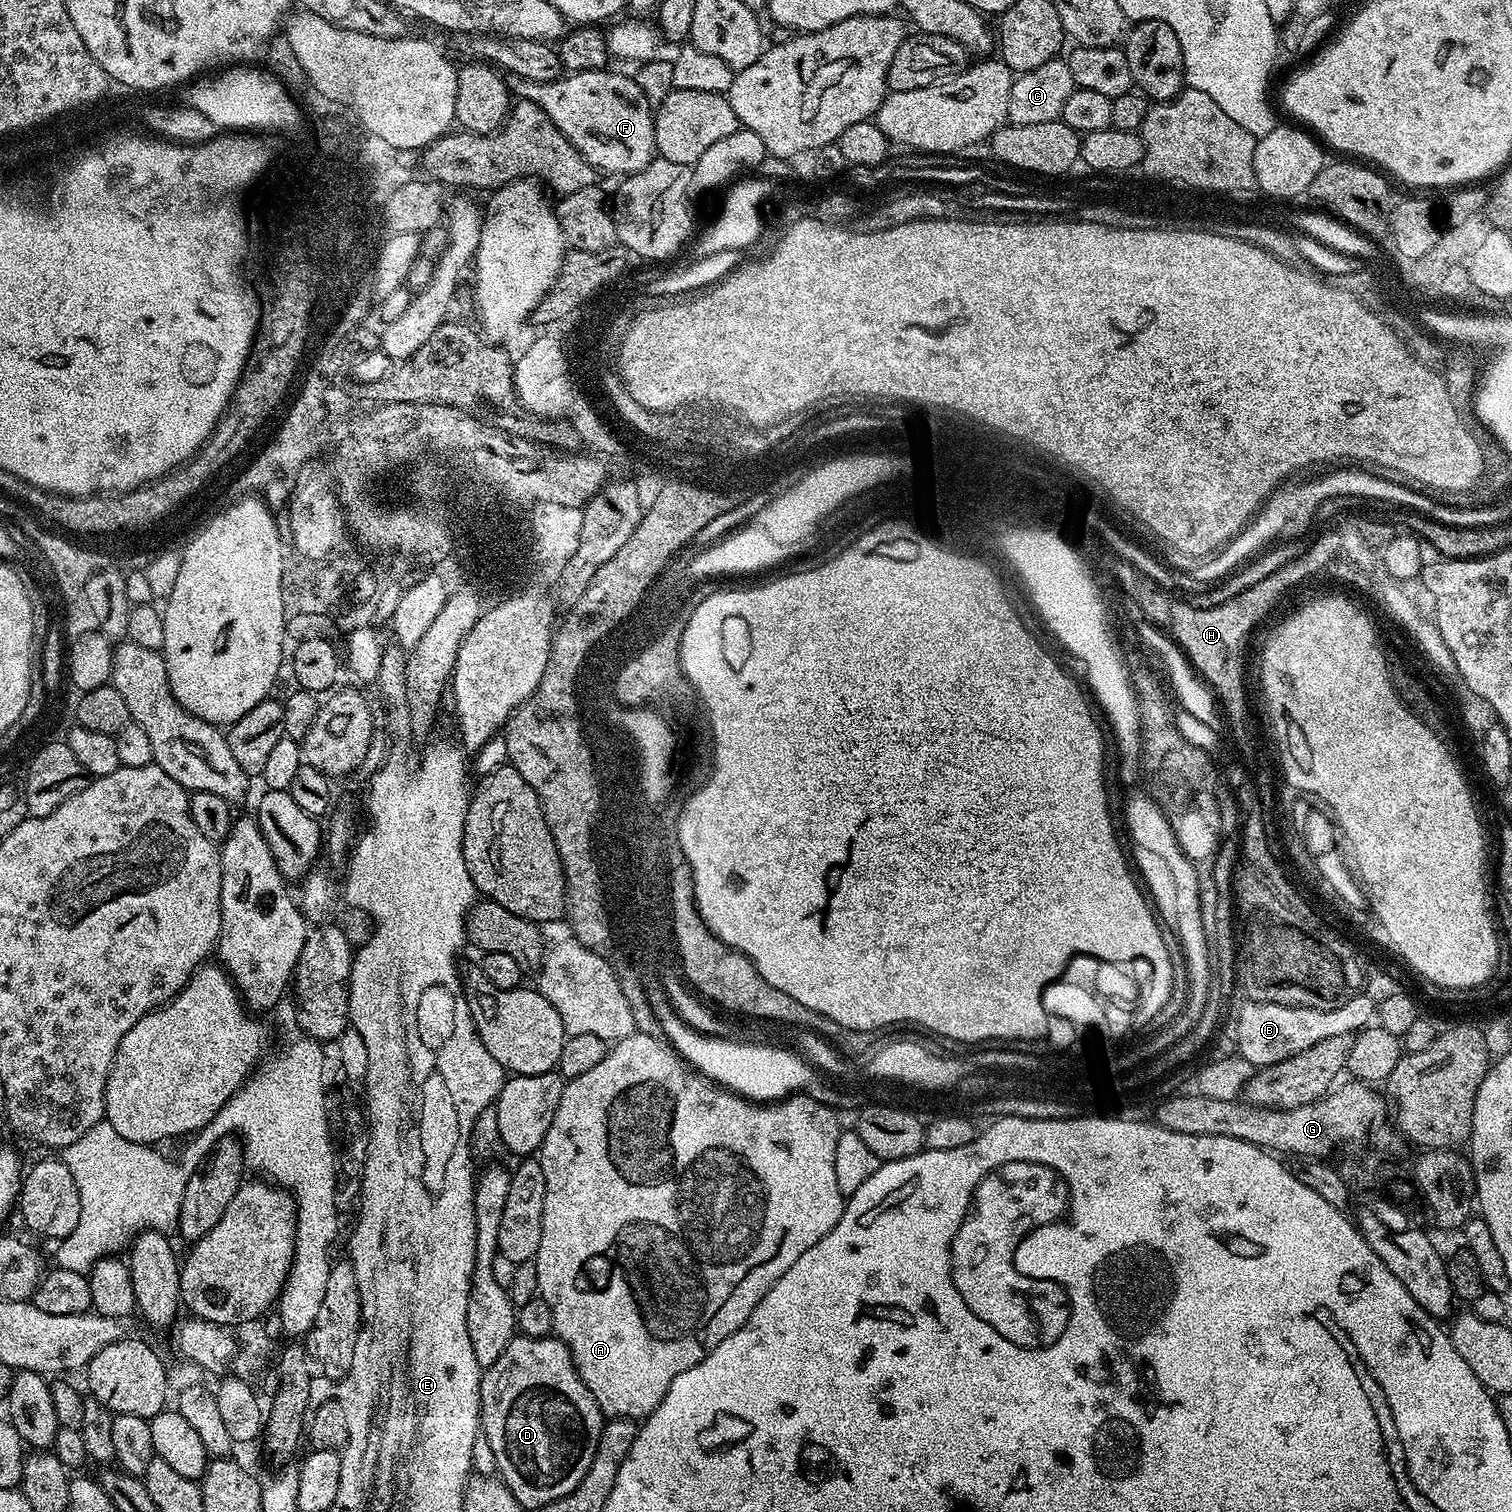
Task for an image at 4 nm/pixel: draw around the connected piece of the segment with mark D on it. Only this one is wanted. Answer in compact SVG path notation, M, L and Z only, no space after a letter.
M516 1334L506 1348L502 1350L498 1360L493 1365L483 1369L480 1378L480 1432L482 1433L482 1440L483 1443L484 1440L488 1443L488 1448L492 1451L492 1460L496 1463L497 1470L495 1469L495 1471L498 1473L499 1479L504 1481L504 1485L508 1487L510 1494L514 1494L514 1498L520 1503L521 1509L534 1510L538 1506L546 1506L550 1502L570 1494L570 1490L574 1490L574 1486L578 1486L578 1482L582 1482L582 1478L590 1470L590 1462L596 1453L596 1447L605 1423L606 1417L600 1411L598 1402L590 1394L590 1390L584 1385L582 1378L576 1373L576 1363L570 1354L568 1345L556 1339L555 1335L530 1338Z

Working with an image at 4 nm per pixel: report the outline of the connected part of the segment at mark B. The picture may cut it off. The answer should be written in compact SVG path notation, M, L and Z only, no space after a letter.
M1357 994L1351 996L1346 1003L1330 1010L1255 1002L1245 1005L1236 1020L1235 1051L1242 1058L1246 1058L1246 1062L1250 1062L1253 1069L1259 1070L1282 1062L1302 1050L1310 1050L1314 1042L1334 1038L1334 1034L1355 1034L1361 1028L1369 1027L1374 1020L1377 1003L1363 994Z

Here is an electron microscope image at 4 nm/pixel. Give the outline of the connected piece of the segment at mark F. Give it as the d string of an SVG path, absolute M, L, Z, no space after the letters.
M609 70L569 73L550 83L532 83L529 79L509 73L505 84L509 93L522 100L532 100L546 111L547 116L576 149L601 173L631 174L642 170L657 155L655 144L654 108L631 75Z

